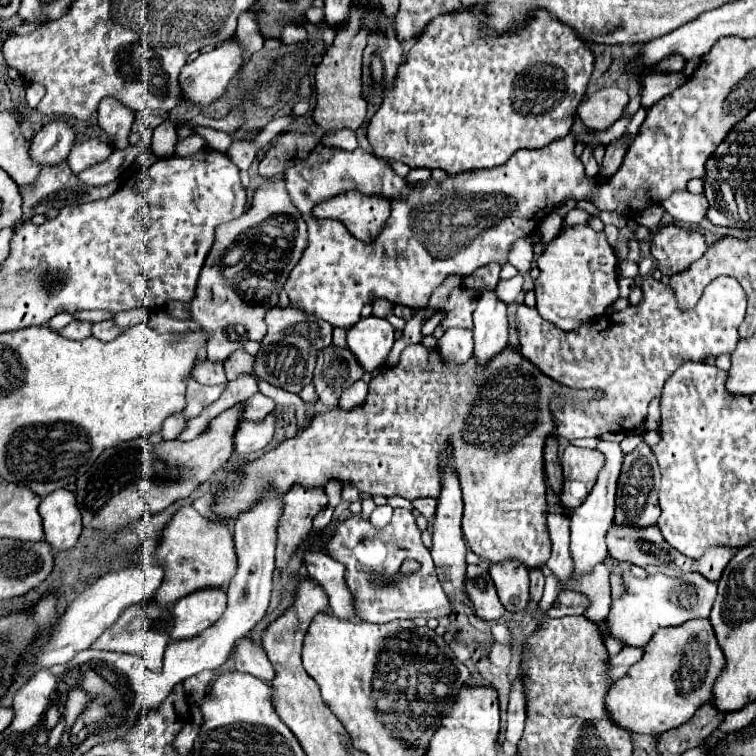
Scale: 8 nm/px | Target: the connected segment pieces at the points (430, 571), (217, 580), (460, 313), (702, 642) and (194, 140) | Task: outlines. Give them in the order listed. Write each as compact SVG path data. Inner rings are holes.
M395 508L395 514L385 528L373 528L369 520L361 518L361 514L349 516L337 526L333 538L327 544L327 554L333 560L345 564L347 586L355 594L357 614L365 622L385 624L391 620L413 620L413 618L439 620L449 618L453 614L451 600L443 592L441 582L437 578L431 552L423 546L415 516L407 508ZM405 558L417 560L421 564L421 570L395 584L393 574L399 570Z
M191 506L181 508L165 526L159 548L155 550L155 558L165 568L161 590L155 594L155 602L163 608L171 608L177 598L183 598L201 588L225 588L237 570L233 532L229 524L207 520Z
M465 288L453 290L449 296L449 302L443 306L445 310L445 320L441 322L445 328L453 328L453 326L461 326L461 328L471 328L471 314L475 310L475 300L477 294L475 292L467 292Z
M689 620L675 628L661 628L645 646L643 660L633 664L627 676L623 676L609 688L605 706L609 710L611 720L621 728L627 728L637 734L661 734L691 720L691 716L713 698L713 684L723 670L725 654L721 652L721 646L713 636L713 626L709 620Z
M193 134L193 136L189 136L189 138L177 142L177 146L175 146L175 154L177 154L177 156L195 154L195 152L199 152L203 146L205 146L205 140L203 140L199 134Z

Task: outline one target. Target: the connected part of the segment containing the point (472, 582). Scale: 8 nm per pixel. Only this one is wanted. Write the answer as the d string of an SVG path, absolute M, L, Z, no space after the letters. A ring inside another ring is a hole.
M481 560L479 564L467 564L465 588L479 618L487 622L497 622L507 614L505 606L497 596L495 584L489 576L489 564L485 560Z

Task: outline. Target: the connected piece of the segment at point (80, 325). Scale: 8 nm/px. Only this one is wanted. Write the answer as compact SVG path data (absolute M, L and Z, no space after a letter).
M73 320L69 326L65 326L59 334L63 338L69 340L81 340L81 338L89 338L91 336L91 322L81 322L81 320Z

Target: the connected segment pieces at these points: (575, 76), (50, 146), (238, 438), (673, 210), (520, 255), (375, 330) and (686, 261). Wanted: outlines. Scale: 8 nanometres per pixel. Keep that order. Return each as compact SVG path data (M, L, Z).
M481 8L437 16L417 38L405 62L399 66L393 86L371 118L367 138L373 154L383 160L403 162L409 168L441 168L449 176L467 170L483 170L505 164L519 148L543 148L569 134L575 110L585 96L593 72L593 54L587 44L545 10L513 36L477 36L485 28Z
M53 120L45 124L31 140L33 160L37 160L37 164L41 166L63 162L75 144L75 136L75 128L63 120Z
M271 414L259 422L241 422L233 436L233 446L235 446L233 452L249 454L263 450L271 442L273 430L275 430L275 418Z
M687 190L675 192L671 198L663 200L661 206L669 212L677 222L685 224L699 224L705 220L705 212L709 210L709 202L703 194L691 194Z
M529 238L517 240L509 252L509 264L513 264L515 268L519 268L521 274L527 274L531 270L531 264L535 260L535 252L533 252L533 242Z
M377 316L359 320L347 332L347 346L355 354L365 372L373 372L381 364L385 364L393 342L395 328L385 318Z
M669 224L655 232L651 242L651 252L657 260L657 268L665 276L685 272L689 264L701 258L707 250L707 244L699 230L681 228L675 224Z

